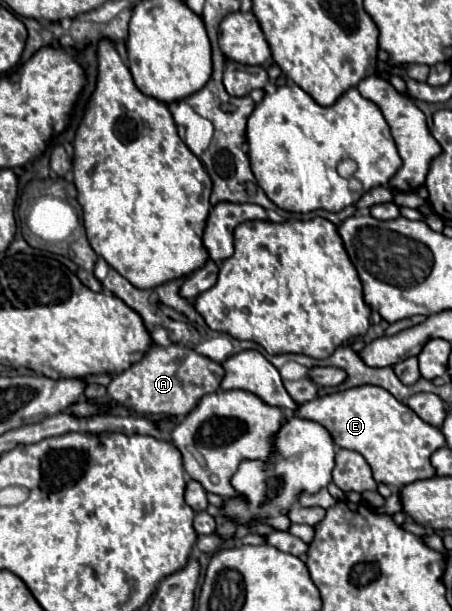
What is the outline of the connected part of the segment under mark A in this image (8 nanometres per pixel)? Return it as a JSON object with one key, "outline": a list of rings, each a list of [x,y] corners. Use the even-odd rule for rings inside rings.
{"outline":[[[171,343],[169,347],[153,345],[141,361],[133,363],[127,371],[111,379],[107,393],[113,397],[113,401],[133,409],[139,415],[185,417],[205,395],[219,391],[223,375],[225,371],[219,363],[203,357],[193,347],[177,343]]]}

